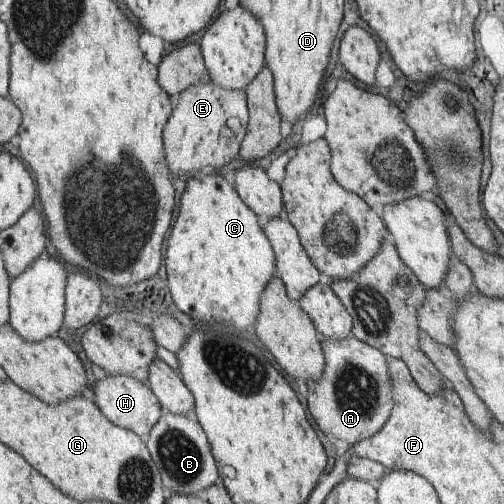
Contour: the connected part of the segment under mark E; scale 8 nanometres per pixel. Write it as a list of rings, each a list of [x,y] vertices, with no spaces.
[[[213,80],[199,83],[187,88],[185,92],[175,98],[174,111],[168,120],[164,131],[164,143],[166,144],[166,155],[173,176],[182,174],[186,179],[199,174],[205,170],[217,170],[221,166],[227,166],[240,156],[242,142],[248,133],[250,108],[248,94],[244,90],[226,89],[215,84]]]

